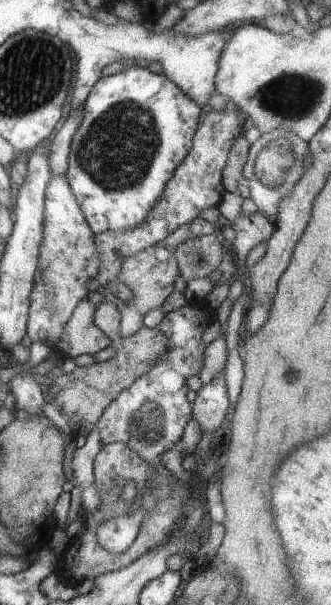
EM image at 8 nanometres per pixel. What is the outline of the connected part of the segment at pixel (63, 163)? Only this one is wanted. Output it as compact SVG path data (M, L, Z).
M84 104L74 114L70 114L60 131L52 136L53 142L49 154L52 177L63 175L67 172L70 163L69 156L72 138L74 138L76 130L78 130L82 118L84 118Z

